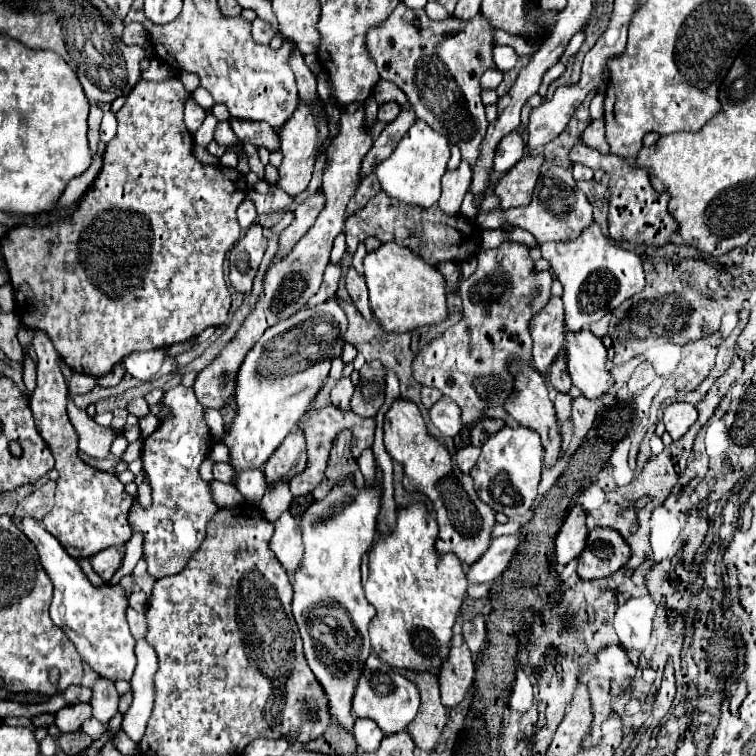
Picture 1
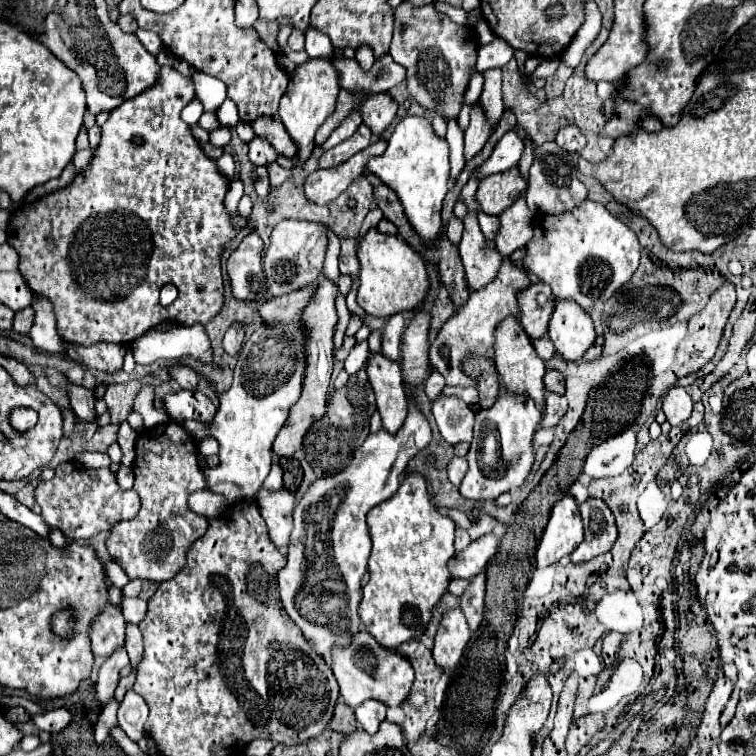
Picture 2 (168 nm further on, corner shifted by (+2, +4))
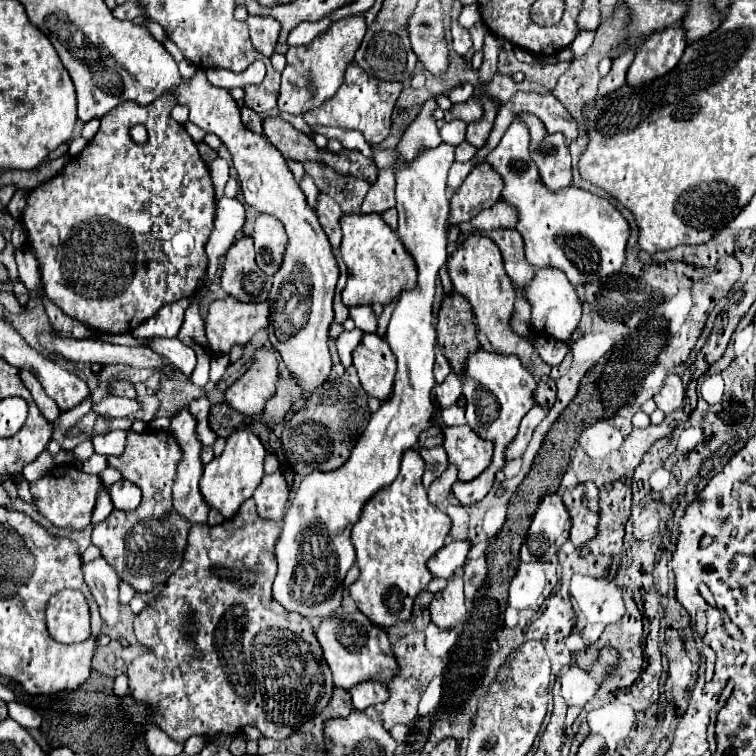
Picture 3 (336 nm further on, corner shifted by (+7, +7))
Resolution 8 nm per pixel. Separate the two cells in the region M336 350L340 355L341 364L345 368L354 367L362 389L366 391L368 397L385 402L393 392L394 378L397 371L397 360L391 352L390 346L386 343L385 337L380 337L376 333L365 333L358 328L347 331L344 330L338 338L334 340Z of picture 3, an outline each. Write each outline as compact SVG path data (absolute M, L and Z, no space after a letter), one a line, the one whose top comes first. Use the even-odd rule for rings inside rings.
M354 328L354 330L351 331L344 330L338 338L334 340L336 350L340 355L341 364L343 364L345 368L353 367L352 353L354 349L357 348L357 344L361 342L364 333L365 332L362 332L362 330L358 328Z
M364 333L352 356L353 367L368 397L378 399L380 403L388 400L393 392L397 360L385 337Z

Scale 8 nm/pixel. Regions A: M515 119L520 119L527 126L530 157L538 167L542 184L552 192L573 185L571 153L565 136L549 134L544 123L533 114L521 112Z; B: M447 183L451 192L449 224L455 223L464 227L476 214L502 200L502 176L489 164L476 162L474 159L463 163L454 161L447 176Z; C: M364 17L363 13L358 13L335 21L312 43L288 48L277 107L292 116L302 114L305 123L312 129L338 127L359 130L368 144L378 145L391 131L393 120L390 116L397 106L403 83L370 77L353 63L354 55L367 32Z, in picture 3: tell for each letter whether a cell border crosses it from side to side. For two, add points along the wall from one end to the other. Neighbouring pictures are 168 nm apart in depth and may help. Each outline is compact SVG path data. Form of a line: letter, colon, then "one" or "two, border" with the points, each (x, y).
A: one
B: two, border (479, 162), (464, 178), (463, 182), (451, 192)
C: two, border (352, 63), (345, 69), (342, 83), (334, 94), (321, 105), (302, 114)

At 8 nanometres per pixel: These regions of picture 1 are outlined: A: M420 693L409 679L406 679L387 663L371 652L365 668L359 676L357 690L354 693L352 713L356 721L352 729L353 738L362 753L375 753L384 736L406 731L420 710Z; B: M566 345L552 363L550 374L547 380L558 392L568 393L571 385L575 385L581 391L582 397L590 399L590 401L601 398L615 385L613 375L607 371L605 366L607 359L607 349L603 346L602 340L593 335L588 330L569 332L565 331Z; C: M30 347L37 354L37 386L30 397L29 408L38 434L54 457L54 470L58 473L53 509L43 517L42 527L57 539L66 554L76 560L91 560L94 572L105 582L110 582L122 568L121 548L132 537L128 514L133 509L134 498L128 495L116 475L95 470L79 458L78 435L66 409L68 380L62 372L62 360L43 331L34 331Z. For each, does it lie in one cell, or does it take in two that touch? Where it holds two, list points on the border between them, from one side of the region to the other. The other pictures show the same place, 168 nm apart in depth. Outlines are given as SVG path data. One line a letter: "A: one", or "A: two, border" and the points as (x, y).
A: two, border (356, 718), (368, 718), (384, 735)
B: two, border (564, 347), (566, 368), (572, 383)
C: two, border (120, 548), (112, 546), (99, 550), (91, 560)

